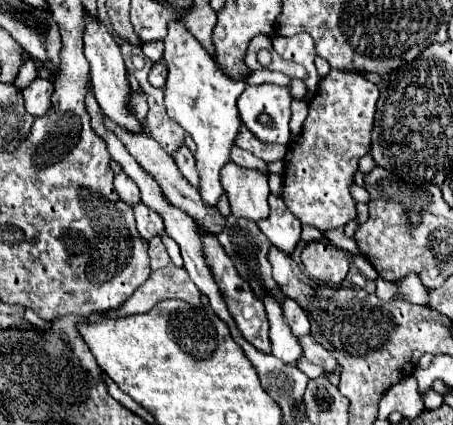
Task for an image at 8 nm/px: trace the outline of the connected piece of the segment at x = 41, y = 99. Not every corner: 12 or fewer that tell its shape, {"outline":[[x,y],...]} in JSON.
{"outline":[[37,77],[21,95],[25,109],[41,117],[51,107],[53,83]]}

